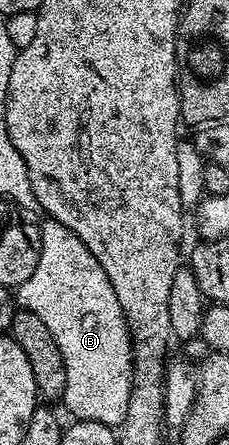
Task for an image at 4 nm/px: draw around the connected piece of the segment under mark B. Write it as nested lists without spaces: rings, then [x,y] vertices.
[[[47,220],[40,225],[39,231],[41,232],[41,260],[37,260],[37,268],[33,268],[33,276],[29,276],[29,280],[25,280],[17,287],[18,305],[36,314],[45,323],[45,328],[49,328],[53,340],[57,340],[57,348],[61,348],[61,360],[65,360],[65,388],[61,402],[62,405],[67,405],[68,412],[72,414],[70,417],[75,420],[96,422],[118,428],[122,426],[125,412],[129,408],[129,396],[133,388],[133,356],[131,355],[131,331],[128,330],[127,321],[121,312],[121,304],[117,304],[117,292],[113,292],[113,284],[109,284],[109,276],[105,276],[105,268],[97,264],[97,256],[93,256],[93,252],[85,248],[83,241],[73,232],[69,232],[69,228],[65,228],[65,224]]]

